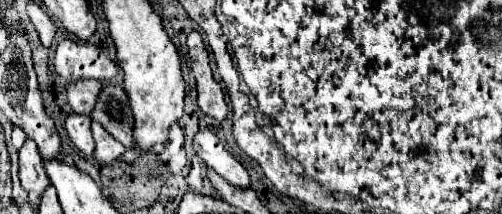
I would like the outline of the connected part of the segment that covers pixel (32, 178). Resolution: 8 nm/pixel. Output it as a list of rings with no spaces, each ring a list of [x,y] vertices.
[[[26,139],[24,147],[20,149],[20,181],[28,193],[38,195],[42,195],[50,185],[44,161],[36,149],[36,143],[30,139]]]

